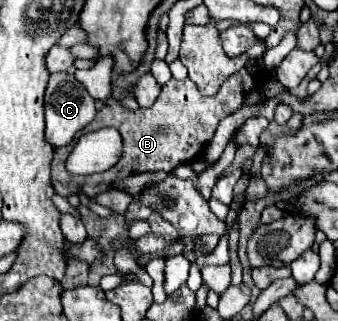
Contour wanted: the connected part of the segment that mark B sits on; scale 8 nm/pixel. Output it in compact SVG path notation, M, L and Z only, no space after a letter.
M242 68L240 72L232 74L224 82L220 92L212 98L204 98L202 94L198 94L196 84L190 78L170 80L168 84L164 84L162 92L152 108L126 110L114 98L110 98L108 104L96 114L96 118L86 128L98 130L102 126L114 126L122 134L122 140L124 140L122 158L118 160L116 166L112 166L106 172L92 174L92 176L74 176L66 170L66 158L70 156L70 144L66 148L56 148L54 160L52 160L52 186L54 186L56 194L60 194L60 196L86 194L92 198L100 192L110 190L114 182L124 180L128 176L134 176L140 172L150 172L150 170L172 172L180 164L192 162L198 154L204 152L204 146L212 140L218 122L242 106L246 94L256 88L256 82L258 82L256 76L250 74L246 68Z

